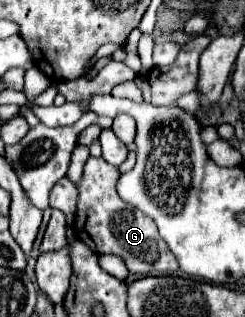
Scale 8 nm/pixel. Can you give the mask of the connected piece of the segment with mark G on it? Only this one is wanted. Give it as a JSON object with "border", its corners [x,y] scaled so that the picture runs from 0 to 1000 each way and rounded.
{"border":[[[363,495],[339,533],[339,558],[314,577],[322,628],[306,672],[306,741],[355,767],[396,804],[478,804],[510,823],[518,849],[559,868],[706,868],[731,836],[698,804],[682,767],[641,735],[633,703],[584,678],[567,659],[502,640],[469,603],[469,577],[486,565],[478,527],[445,521],[429,502]]]}

